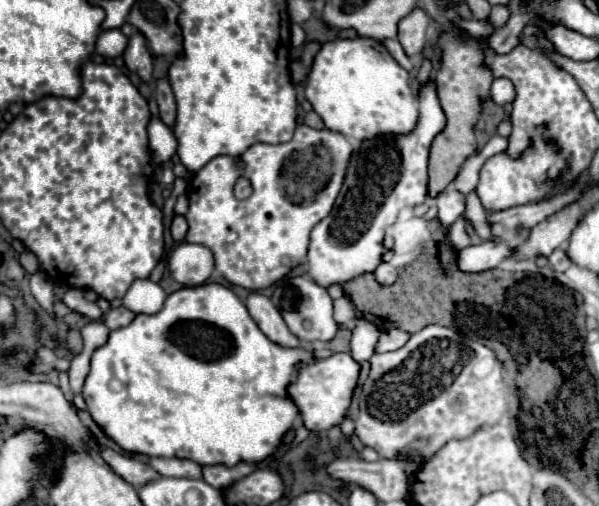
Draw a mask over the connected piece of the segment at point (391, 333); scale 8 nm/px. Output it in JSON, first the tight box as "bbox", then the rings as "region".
{"bbox":[377,330,409,352],"region":[[[387,330],[381,334],[379,342],[377,342],[377,352],[391,352],[401,348],[407,340],[409,340],[409,332],[405,330]]]}

